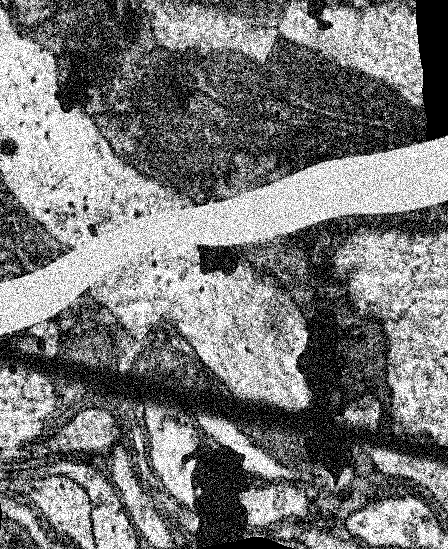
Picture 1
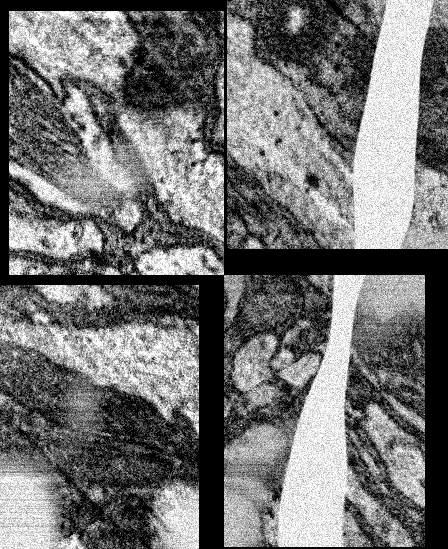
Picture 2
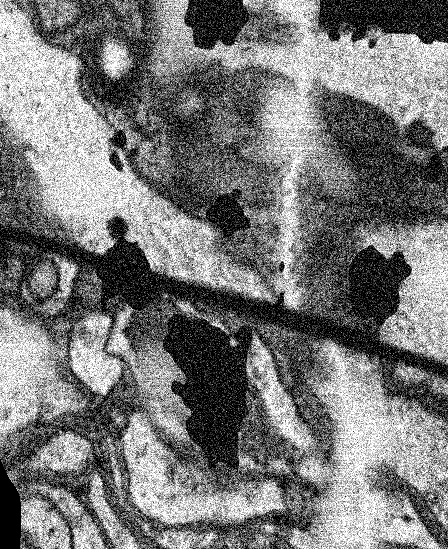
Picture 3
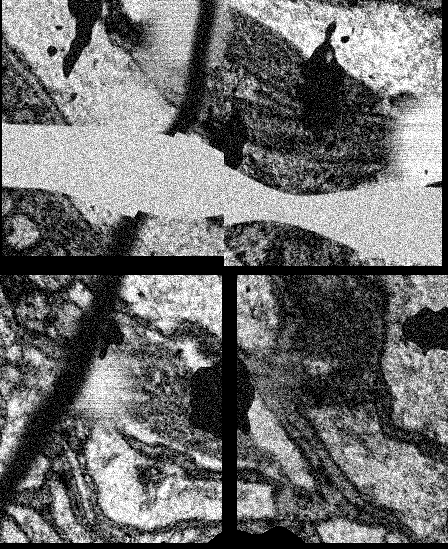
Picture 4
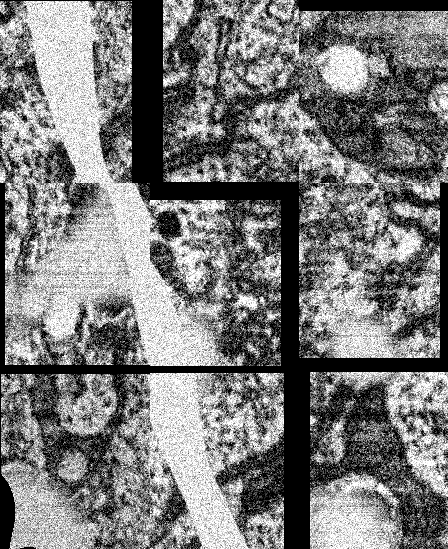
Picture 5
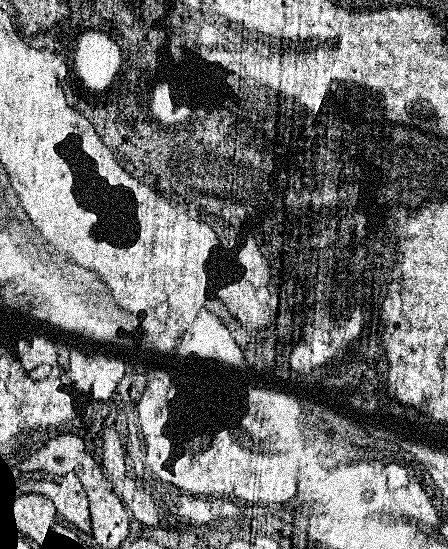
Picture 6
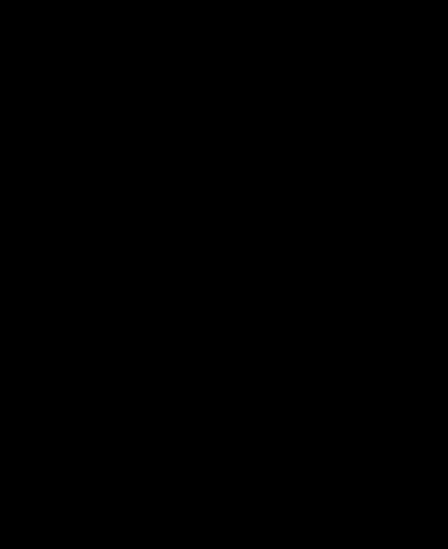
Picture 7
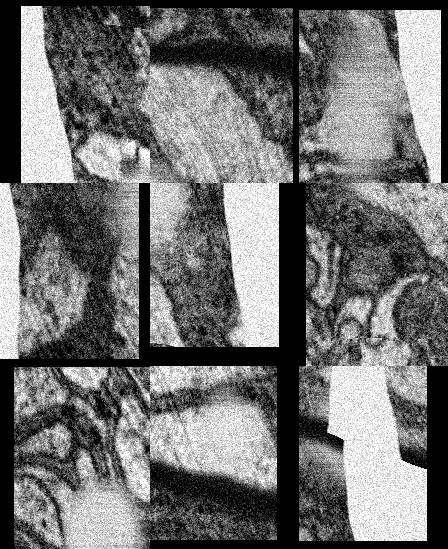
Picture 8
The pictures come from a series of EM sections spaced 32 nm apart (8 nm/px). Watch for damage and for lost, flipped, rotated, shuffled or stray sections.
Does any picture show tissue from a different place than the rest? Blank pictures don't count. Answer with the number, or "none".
5

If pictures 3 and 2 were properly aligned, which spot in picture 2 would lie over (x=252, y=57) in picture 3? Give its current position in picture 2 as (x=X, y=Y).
(x=16, y=337)

